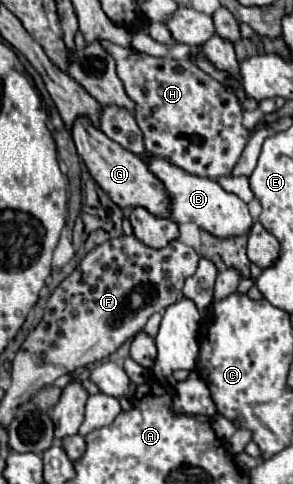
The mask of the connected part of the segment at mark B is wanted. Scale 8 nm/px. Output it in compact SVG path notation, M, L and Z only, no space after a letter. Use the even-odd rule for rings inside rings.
M152 157L148 161L148 167L164 181L168 193L172 195L172 221L176 221L178 225L192 221L216 237L242 235L252 227L252 217L248 213L246 203L240 201L234 193L224 191L216 181L212 181L208 177L190 175L184 169L172 165L160 157Z

